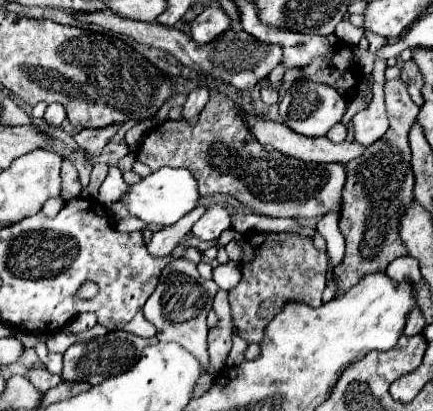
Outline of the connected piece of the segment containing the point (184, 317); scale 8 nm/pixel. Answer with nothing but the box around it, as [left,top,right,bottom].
[144,259,218,367]

